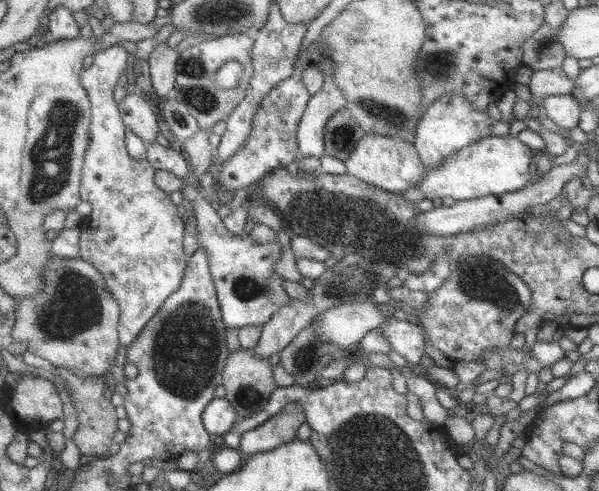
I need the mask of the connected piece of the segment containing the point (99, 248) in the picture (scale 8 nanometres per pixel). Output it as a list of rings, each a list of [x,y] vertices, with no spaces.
[[[120,45],[99,50],[92,55],[93,62],[79,73],[79,81],[89,101],[89,142],[83,154],[78,199],[90,205],[90,214],[79,223],[80,235],[77,257],[93,266],[105,282],[119,308],[117,337],[119,345],[129,347],[139,335],[147,320],[181,283],[187,254],[182,250],[184,221],[177,216],[176,205],[155,184],[153,167],[145,160],[135,160],[125,152],[123,139],[125,126],[113,100],[113,88],[126,65],[127,51]]]

